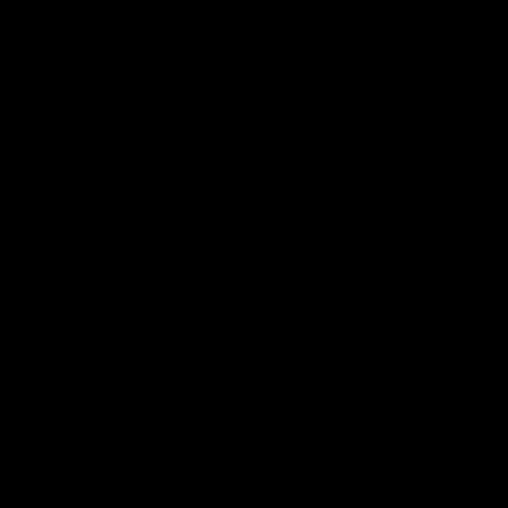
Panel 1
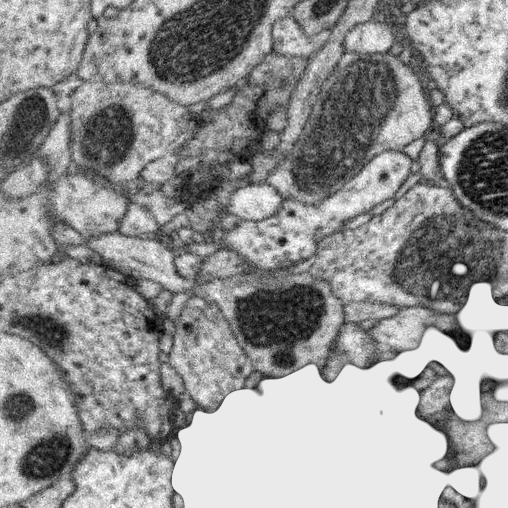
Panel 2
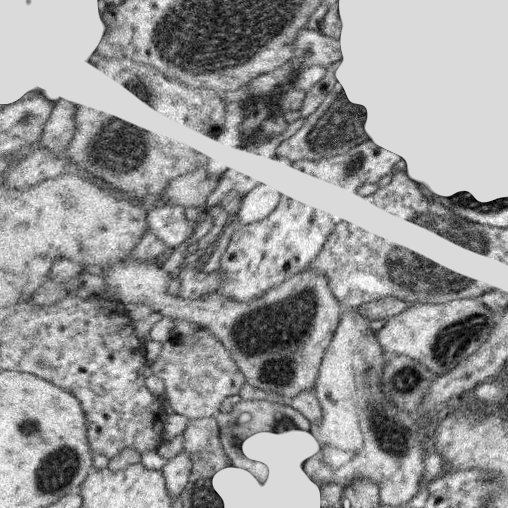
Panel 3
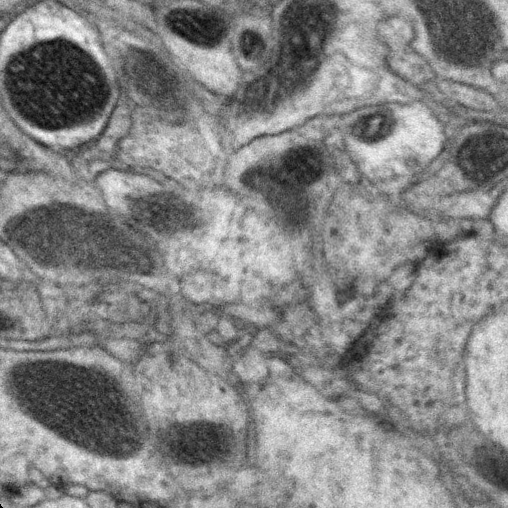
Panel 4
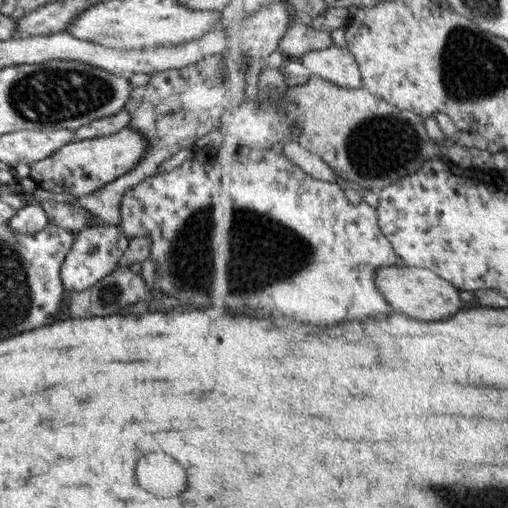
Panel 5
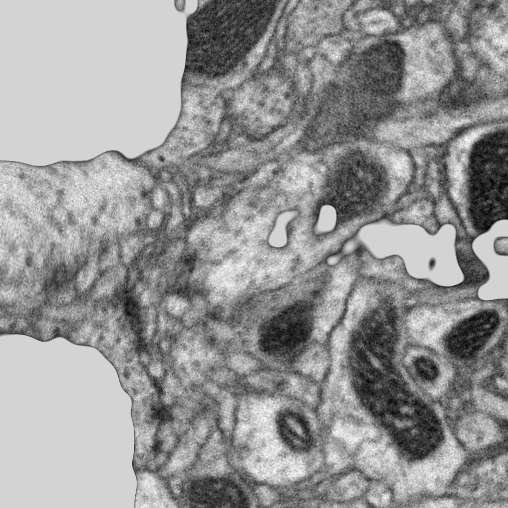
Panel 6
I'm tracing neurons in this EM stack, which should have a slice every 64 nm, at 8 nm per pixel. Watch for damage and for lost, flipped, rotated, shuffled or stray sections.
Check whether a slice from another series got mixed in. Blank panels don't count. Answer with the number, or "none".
5

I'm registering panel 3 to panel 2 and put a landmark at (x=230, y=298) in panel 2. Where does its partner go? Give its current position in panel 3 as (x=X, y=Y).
(x=219, y=313)

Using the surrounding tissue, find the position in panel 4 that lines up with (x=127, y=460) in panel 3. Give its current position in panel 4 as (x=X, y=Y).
(x=499, y=258)

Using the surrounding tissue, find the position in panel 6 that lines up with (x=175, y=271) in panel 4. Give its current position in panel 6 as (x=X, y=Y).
(x=288, y=170)

